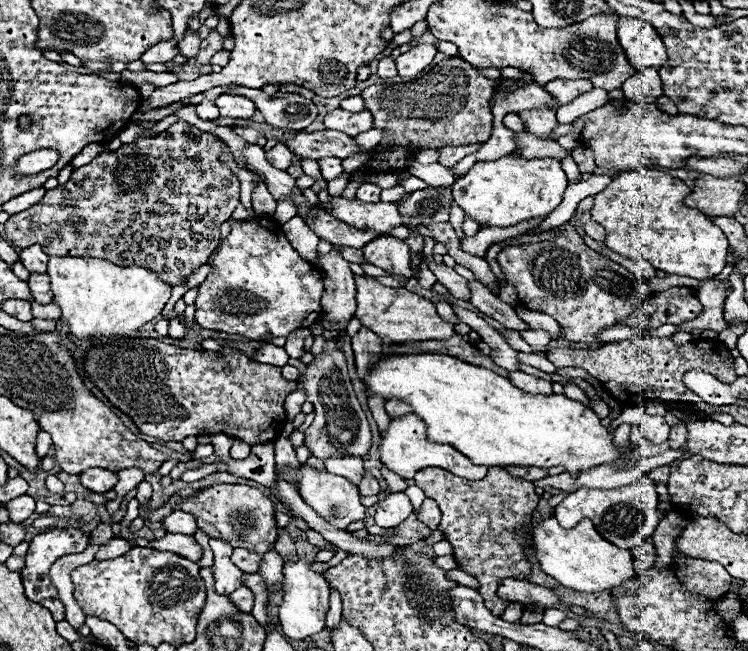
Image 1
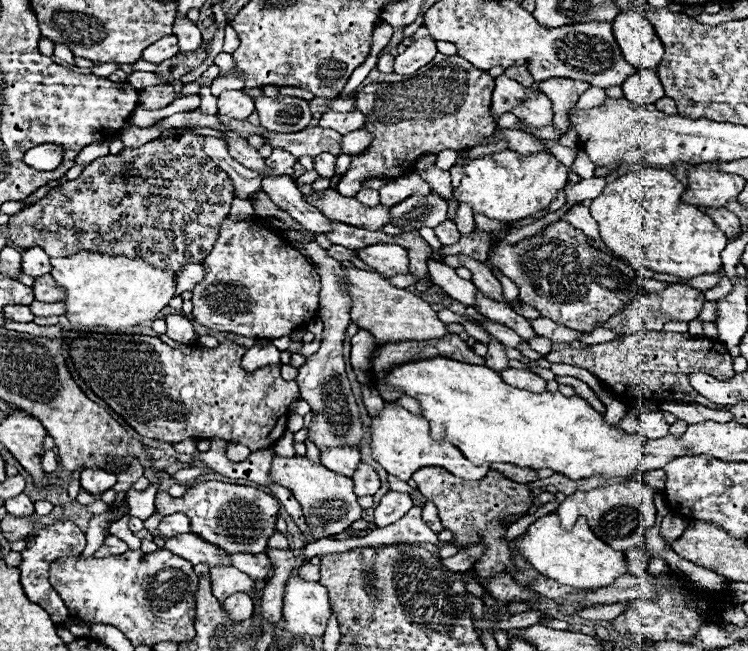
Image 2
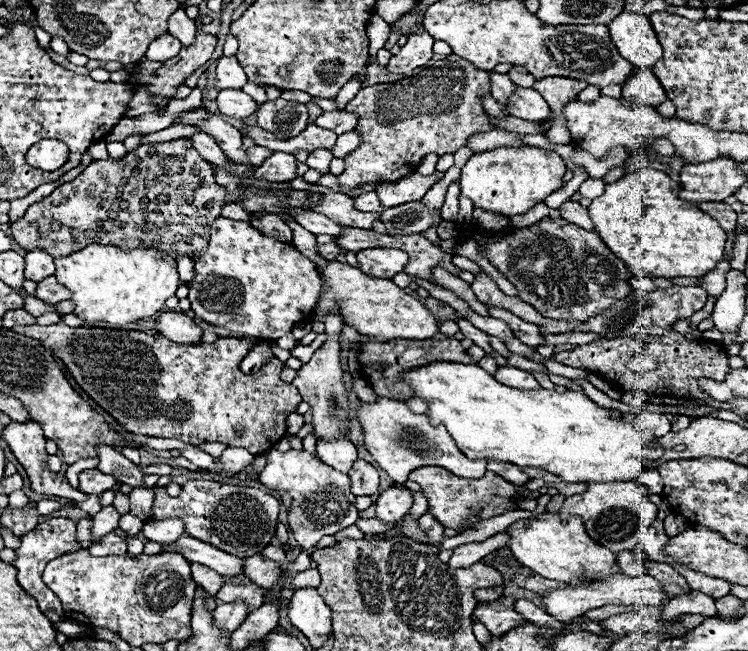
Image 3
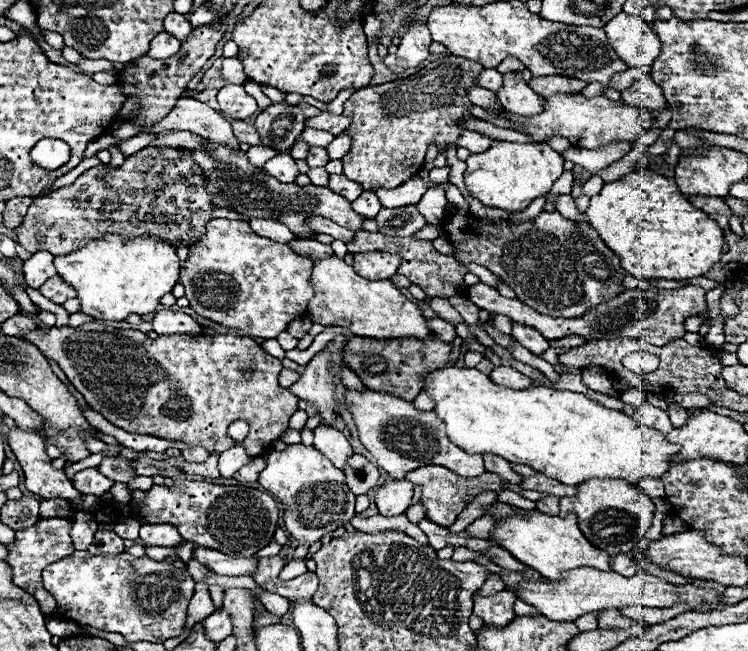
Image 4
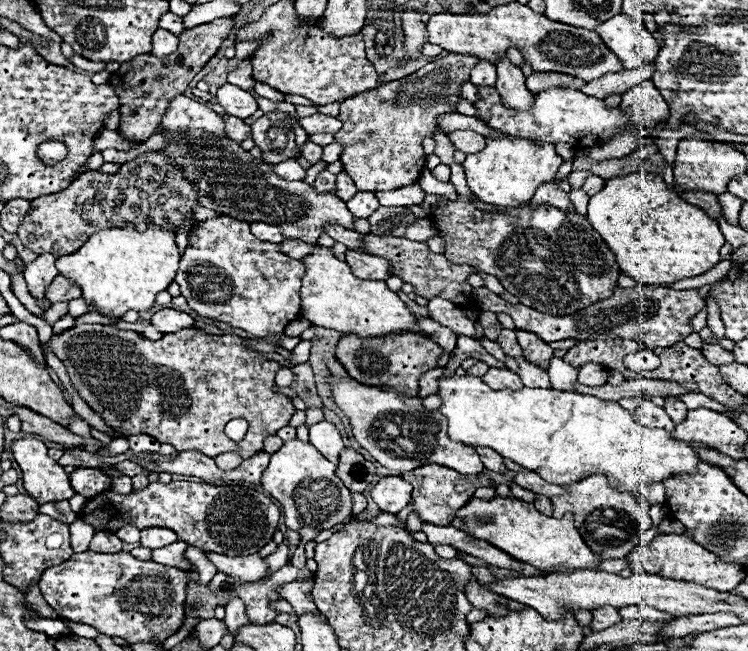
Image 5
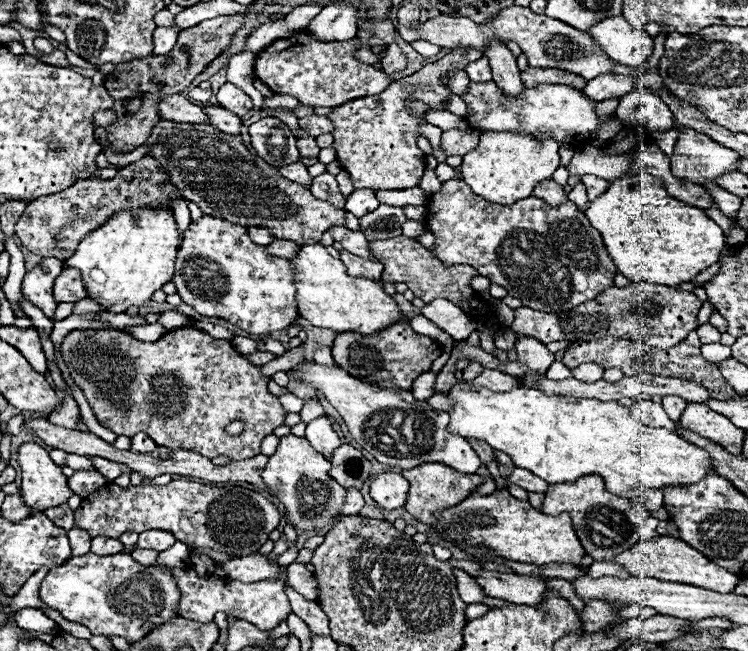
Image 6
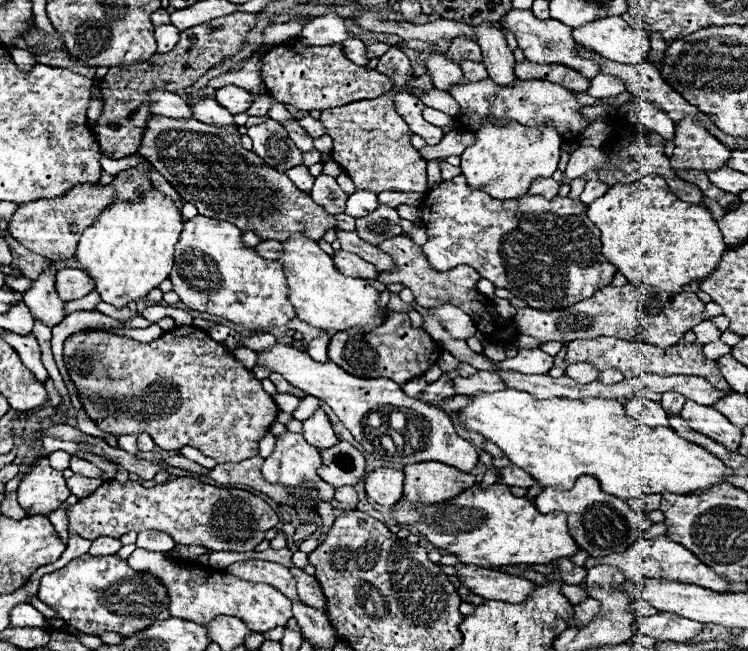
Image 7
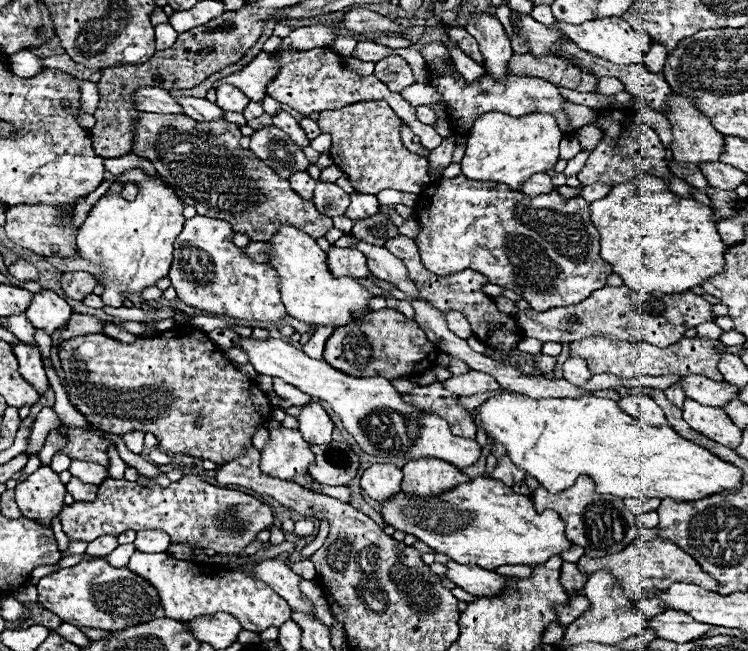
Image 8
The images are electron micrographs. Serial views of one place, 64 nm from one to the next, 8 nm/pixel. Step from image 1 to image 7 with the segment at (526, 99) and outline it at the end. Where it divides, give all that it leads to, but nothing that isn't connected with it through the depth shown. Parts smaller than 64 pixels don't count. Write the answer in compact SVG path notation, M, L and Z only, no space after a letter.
M462 60L460 62L460 68L462 68L462 74L466 80L470 82L478 82L478 80L484 80L488 78L488 72L484 68L482 62L472 62L472 60Z

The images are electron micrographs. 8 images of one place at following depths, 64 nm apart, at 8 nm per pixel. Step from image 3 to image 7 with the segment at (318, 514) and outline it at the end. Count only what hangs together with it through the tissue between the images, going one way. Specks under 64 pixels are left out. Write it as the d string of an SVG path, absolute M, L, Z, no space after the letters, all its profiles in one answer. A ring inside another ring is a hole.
M284 432L280 436L276 436L276 446L272 450L270 456L264 458L264 466L262 466L262 476L268 482L280 482L284 486L288 486L294 492L294 498L306 500L306 506L294 506L300 522L314 522L320 524L320 516L318 516L318 504L320 502L328 502L334 498L334 486L328 486L326 482L322 482L316 474L316 470L322 466L320 462L320 454L314 446L308 446L308 442L304 440L302 434L296 432ZM312 482L312 488L310 488ZM290 568L294 578L296 578L296 588L298 588L298 596L304 600L304 604L320 610L326 614L326 598L322 594L320 584L316 582L314 576L304 574L300 568Z

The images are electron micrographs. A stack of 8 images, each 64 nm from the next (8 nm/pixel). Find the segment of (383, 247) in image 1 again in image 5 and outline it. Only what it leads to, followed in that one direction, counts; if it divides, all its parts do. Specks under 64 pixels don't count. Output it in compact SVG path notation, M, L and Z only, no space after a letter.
M348 250L346 254L346 262L352 268L352 274L356 277L366 280L386 280L388 274L388 260L380 258L380 256L372 256L372 254L358 254Z

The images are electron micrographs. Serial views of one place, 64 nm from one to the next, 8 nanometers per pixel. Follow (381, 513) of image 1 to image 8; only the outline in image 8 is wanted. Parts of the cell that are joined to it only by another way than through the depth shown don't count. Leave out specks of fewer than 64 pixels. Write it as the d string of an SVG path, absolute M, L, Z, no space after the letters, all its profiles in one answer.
M372 464L360 476L362 490L374 500L386 500L400 492L402 470L394 464Z

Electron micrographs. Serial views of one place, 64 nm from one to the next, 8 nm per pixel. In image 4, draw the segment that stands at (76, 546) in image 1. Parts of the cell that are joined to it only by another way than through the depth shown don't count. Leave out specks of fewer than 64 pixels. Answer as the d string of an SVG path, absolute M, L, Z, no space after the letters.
M40 518L34 526L22 528L22 530L14 530L14 542L8 544L8 558L6 562L12 566L12 582L20 588L24 588L28 594L32 594L38 604L44 608L46 616L54 616L56 606L50 598L50 594L40 586L40 574L44 570L44 566L58 562L60 558L66 558L68 554L74 552L72 546L72 538L70 538L70 528L72 528L72 520L62 520L62 518Z

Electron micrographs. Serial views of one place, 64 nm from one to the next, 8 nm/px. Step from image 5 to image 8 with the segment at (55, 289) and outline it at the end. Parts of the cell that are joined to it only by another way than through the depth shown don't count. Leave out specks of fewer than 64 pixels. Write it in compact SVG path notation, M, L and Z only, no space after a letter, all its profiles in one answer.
M64 272L62 274L62 290L72 300L84 300L92 294L92 288L98 286L98 278L90 272Z

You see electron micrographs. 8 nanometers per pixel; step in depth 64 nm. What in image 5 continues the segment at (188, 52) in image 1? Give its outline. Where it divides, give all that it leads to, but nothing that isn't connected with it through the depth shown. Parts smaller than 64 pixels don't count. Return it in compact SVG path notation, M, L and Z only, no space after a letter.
M166 12L166 14L160 16L160 28L166 28L166 30L170 30L176 36L180 36L184 32L182 18L176 16L176 14L172 14L172 12Z

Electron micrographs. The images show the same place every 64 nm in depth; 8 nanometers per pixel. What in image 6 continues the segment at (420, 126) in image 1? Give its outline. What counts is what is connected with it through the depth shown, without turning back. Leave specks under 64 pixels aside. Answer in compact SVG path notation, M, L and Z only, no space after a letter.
M456 48L450 50L444 58L440 58L434 64L426 64L422 70L418 70L412 76L396 80L388 90L384 90L378 96L368 98L356 98L352 102L346 102L342 106L336 106L328 116L332 120L334 130L334 148L336 148L336 160L340 162L342 170L346 170L354 182L354 188L370 188L374 192L378 190L408 190L418 188L420 180L426 170L426 156L416 146L418 122L424 120L424 114L420 118L410 116L406 112L406 100L418 98L428 104L428 110L442 110L444 88L434 86L434 80L442 78L448 70L464 70L468 62L480 60L482 54L476 48Z

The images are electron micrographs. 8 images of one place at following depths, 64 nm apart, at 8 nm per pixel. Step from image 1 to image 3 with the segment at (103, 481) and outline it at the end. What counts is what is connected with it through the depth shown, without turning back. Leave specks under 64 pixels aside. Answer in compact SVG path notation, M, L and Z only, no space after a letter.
M84 470L78 474L78 482L80 482L80 490L84 494L102 494L110 488L114 488L118 482L114 480L114 476L110 474L102 474L100 470Z

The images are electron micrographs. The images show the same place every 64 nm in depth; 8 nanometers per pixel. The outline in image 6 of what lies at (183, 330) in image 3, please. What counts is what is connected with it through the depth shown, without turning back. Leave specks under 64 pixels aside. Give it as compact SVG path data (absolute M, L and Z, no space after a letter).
M164 312L158 322L170 332L170 330L176 330L176 328L186 326L186 316L184 314L178 314L178 312Z

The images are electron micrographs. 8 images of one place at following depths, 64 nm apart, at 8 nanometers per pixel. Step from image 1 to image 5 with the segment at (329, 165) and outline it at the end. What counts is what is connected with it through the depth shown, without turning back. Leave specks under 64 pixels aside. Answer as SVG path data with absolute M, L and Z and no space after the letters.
M306 140L304 146L302 146L302 156L304 156L308 162L316 164L316 162L320 162L320 158L322 158L322 148L316 146L312 140Z

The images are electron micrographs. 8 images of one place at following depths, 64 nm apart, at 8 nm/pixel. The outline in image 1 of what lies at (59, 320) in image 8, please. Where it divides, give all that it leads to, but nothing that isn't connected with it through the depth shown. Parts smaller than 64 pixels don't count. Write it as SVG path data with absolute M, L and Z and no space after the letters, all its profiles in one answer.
M34 244L30 248L24 248L20 252L20 262L32 274L42 274L48 268L48 256L42 252L42 248L38 244Z

